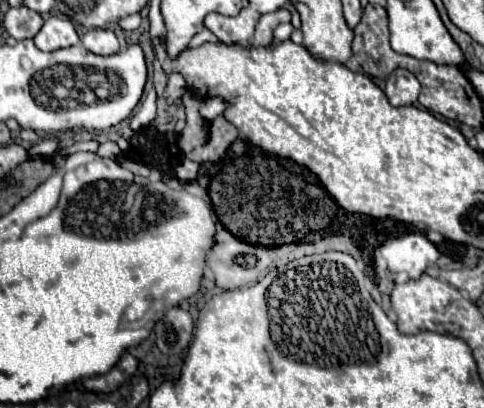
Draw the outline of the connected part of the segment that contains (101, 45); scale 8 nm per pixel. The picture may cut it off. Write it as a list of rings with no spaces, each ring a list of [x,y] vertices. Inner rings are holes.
[[[93,28],[93,30],[89,30],[89,32],[81,38],[81,44],[83,44],[89,52],[99,54],[99,56],[107,56],[107,54],[119,52],[119,40],[117,40],[117,36],[113,34],[113,30],[109,30],[109,28]]]

